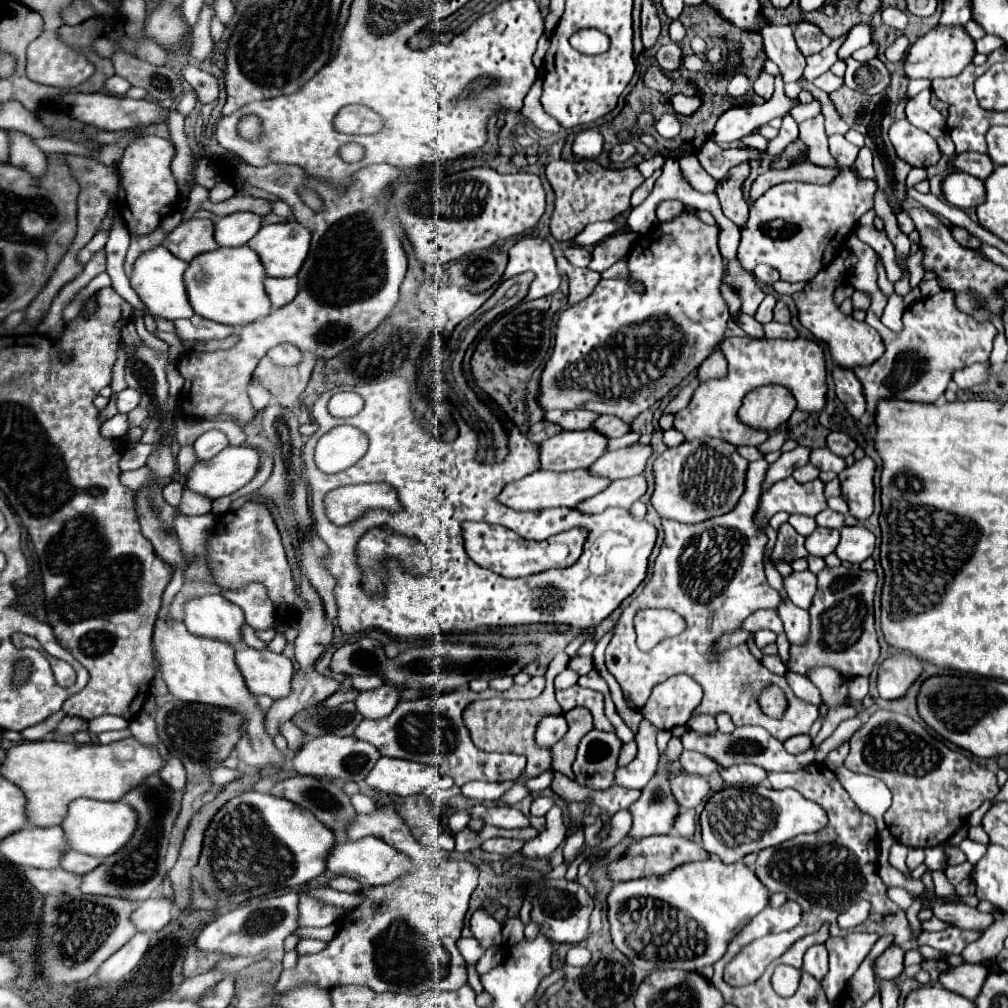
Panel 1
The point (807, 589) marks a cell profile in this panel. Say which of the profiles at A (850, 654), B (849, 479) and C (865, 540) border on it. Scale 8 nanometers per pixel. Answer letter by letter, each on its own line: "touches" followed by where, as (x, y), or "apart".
A: touches (816, 591)
B: apart
C: apart

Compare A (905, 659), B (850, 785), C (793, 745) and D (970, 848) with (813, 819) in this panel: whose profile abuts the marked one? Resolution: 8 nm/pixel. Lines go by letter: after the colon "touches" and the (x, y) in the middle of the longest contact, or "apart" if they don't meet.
A: apart
B: apart
C: apart
D: apart

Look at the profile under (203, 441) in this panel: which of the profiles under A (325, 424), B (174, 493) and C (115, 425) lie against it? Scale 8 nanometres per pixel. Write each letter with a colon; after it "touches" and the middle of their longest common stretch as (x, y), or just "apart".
A: apart
B: apart
C: apart

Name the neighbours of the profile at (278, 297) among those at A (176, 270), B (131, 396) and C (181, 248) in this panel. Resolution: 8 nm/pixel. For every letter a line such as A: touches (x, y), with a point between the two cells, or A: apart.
A: apart
B: apart
C: apart

